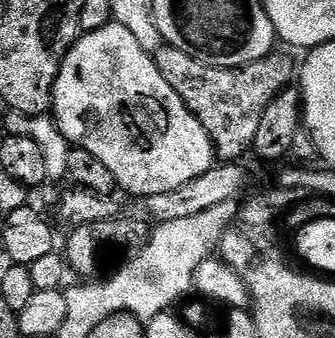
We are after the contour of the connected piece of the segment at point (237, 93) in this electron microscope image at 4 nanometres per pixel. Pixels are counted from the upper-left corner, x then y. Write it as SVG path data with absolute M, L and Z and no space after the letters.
M162 45L159 50L153 51L152 57L156 68L172 84L174 91L184 100L184 104L204 124L204 128L210 134L214 142L217 157L222 160L238 160L245 150L249 151L256 140L256 134L260 129L260 122L264 120L264 112L268 104L281 90L287 89L290 82L296 78L296 62L293 62L286 54L272 52L260 60L256 60L247 66L212 66L209 62L202 62L199 58L193 58L188 52L184 52L175 46Z

